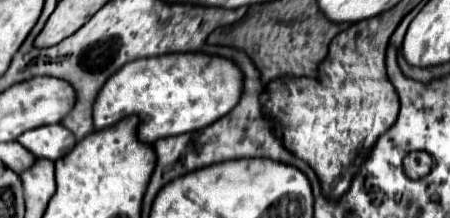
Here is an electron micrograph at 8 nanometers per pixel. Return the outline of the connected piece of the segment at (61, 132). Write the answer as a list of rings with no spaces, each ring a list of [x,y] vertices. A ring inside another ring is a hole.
[[[61,123],[43,125],[39,129],[25,131],[17,141],[21,145],[25,145],[35,157],[39,157],[39,159],[43,157],[43,159],[51,159],[51,161],[57,161],[59,157],[67,155],[73,149],[73,145],[77,143],[75,135]]]

